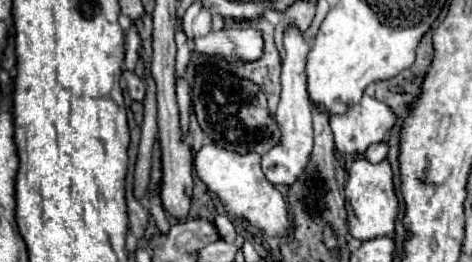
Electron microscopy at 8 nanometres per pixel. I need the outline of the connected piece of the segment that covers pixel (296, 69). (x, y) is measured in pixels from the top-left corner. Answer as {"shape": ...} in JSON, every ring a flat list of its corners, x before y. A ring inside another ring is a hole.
{"shape":[[286,28,284,48,286,48,286,58,282,62,282,74,280,74,282,94,280,94,280,106,276,110,276,118,280,120,280,128,282,128,282,140,276,148,272,148,266,156,262,156,262,172,272,184,292,186,304,174,304,170,310,162,312,142,314,142,314,138,312,138,314,136,314,132,312,132,312,106,308,100,306,80,304,80,304,60,306,60,310,44,304,42,300,30]]}

